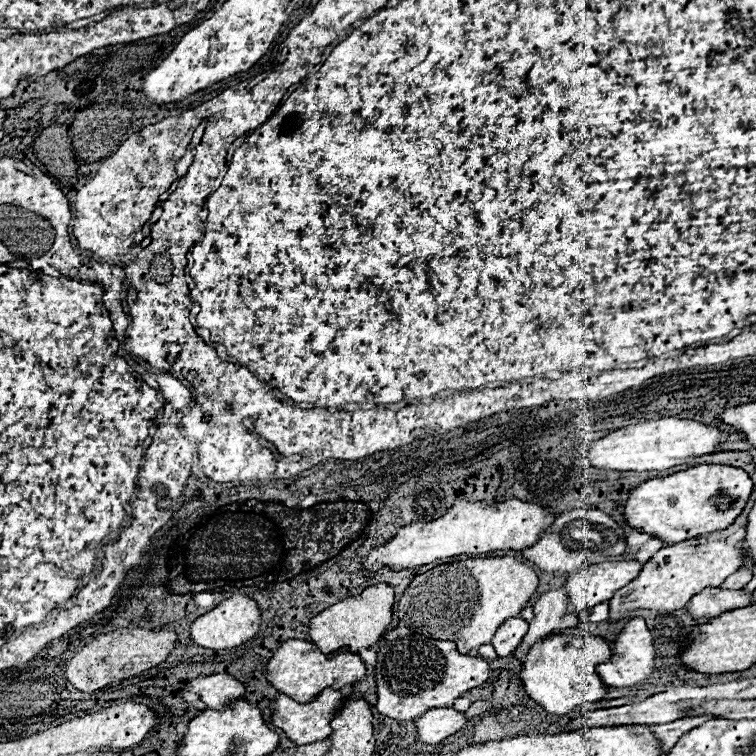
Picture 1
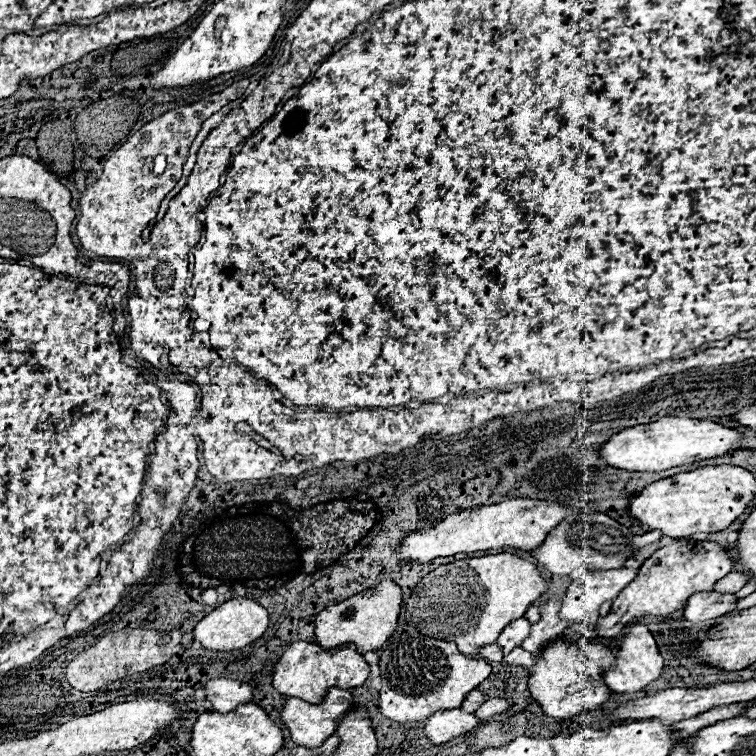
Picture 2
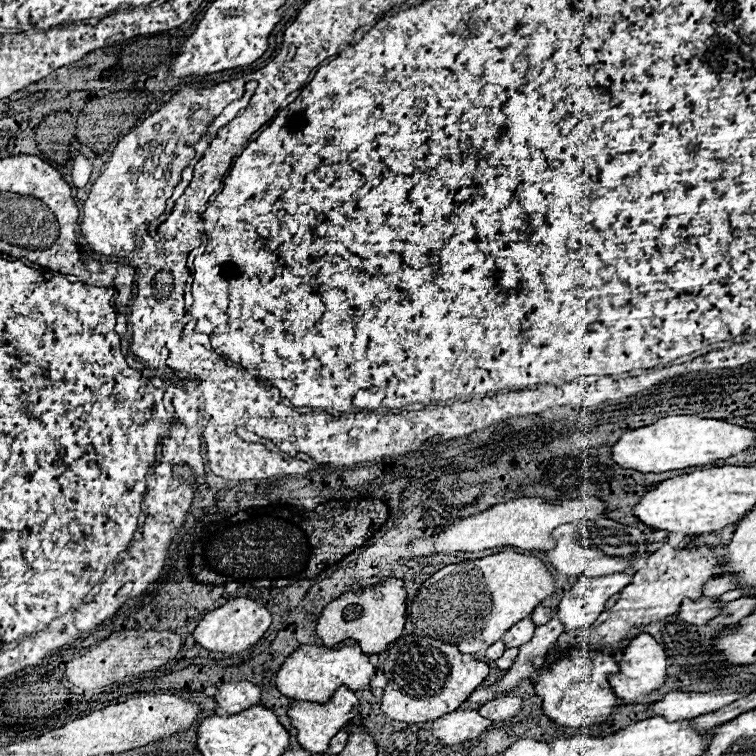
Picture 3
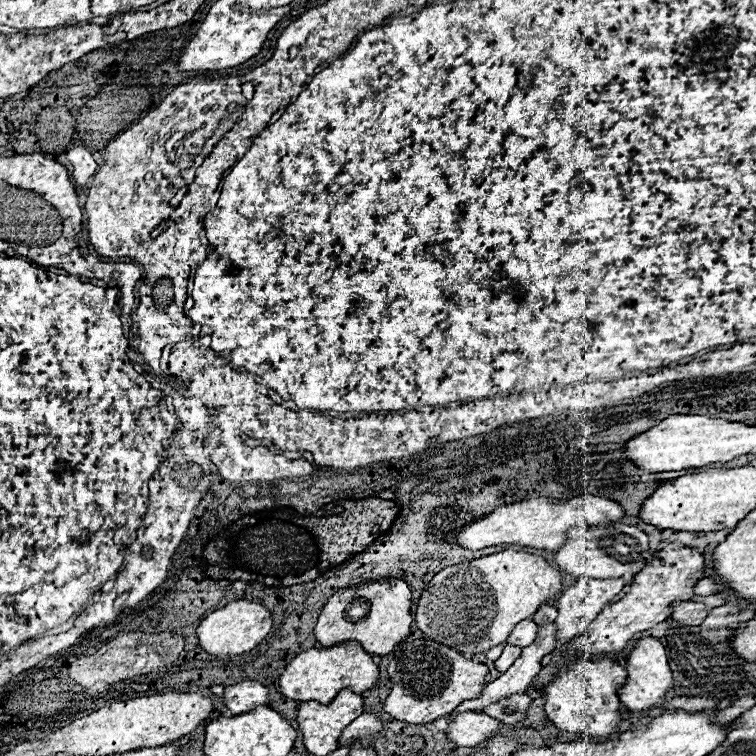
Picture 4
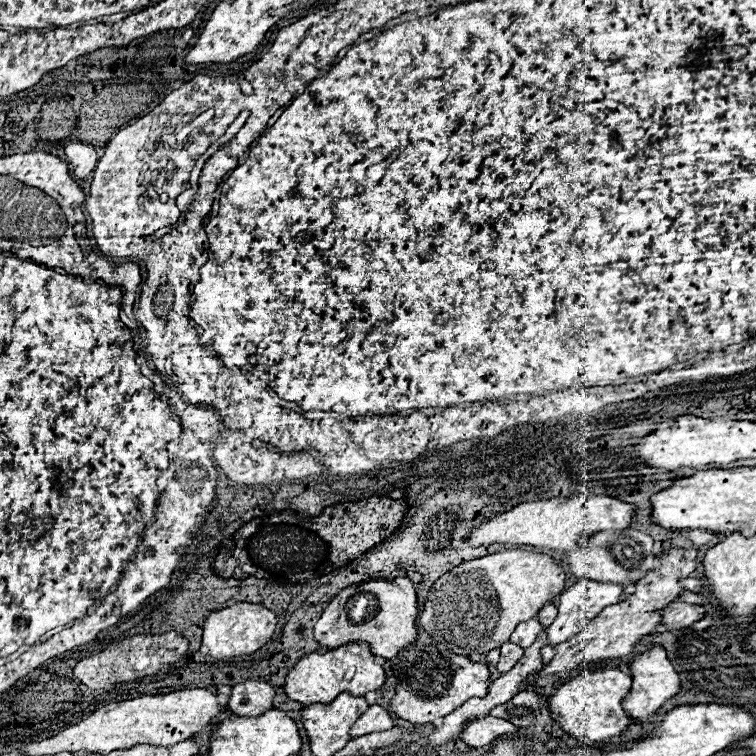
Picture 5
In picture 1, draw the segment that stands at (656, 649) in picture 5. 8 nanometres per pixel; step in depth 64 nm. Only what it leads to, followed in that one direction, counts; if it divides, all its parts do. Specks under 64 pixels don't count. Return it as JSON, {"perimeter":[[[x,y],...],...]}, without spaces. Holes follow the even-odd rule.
{"perimeter":[[[634,616],[626,622],[626,626],[622,628],[622,632],[618,634],[614,648],[612,648],[612,658],[608,662],[602,662],[600,666],[596,666],[600,678],[604,680],[604,684],[614,686],[614,688],[630,688],[634,684],[640,684],[642,680],[646,680],[652,670],[654,670],[654,644],[652,644],[652,636],[650,630],[644,624],[642,616]]]}

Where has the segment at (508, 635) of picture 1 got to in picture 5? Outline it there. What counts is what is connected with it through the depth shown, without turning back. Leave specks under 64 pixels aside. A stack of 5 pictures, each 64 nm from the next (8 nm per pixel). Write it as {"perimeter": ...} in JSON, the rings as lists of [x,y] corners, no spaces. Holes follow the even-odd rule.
{"perimeter":[[[536,618],[528,620],[528,622],[520,622],[520,626],[516,626],[516,630],[510,636],[510,642],[516,642],[518,646],[528,648],[540,634],[540,630],[544,630],[544,626],[540,626],[540,622],[536,622]]]}

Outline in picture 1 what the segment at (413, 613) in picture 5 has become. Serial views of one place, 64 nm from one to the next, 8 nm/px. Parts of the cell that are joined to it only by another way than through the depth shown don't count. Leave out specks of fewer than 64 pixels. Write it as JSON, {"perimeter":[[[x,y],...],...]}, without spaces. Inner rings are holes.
{"perimeter":[[[382,582],[376,586],[368,586],[362,594],[346,598],[316,614],[310,620],[310,640],[316,642],[316,648],[324,654],[330,654],[342,646],[346,646],[352,652],[358,652],[360,648],[370,648],[380,640],[392,618],[392,604],[394,604],[392,586]]]}

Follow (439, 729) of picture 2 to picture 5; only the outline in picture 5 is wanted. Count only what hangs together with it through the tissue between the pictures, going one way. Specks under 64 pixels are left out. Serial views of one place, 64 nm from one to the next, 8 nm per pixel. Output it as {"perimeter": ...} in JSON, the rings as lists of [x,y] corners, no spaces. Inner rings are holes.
{"perimeter":[[[494,716],[472,718],[464,724],[458,740],[462,740],[470,748],[480,748],[480,746],[488,746],[498,736],[512,734],[516,730],[518,728],[514,724],[510,724],[508,720],[500,720],[500,718],[494,718]]]}

